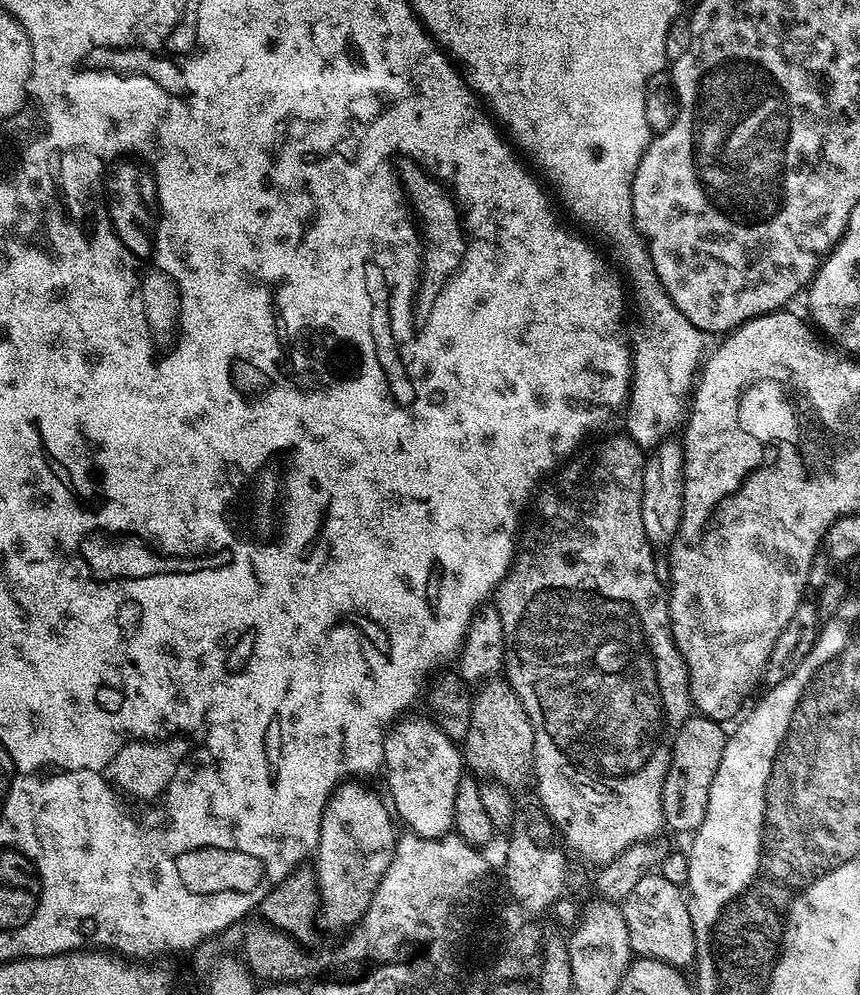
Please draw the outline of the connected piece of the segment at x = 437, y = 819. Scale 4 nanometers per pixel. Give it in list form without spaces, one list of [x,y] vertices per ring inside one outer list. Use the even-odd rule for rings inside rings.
[[[412,715],[397,719],[384,733],[382,772],[388,775],[387,795],[399,823],[404,823],[411,835],[424,838],[447,836],[454,828],[454,793],[466,772],[465,759],[457,741],[448,737],[436,725],[435,719],[423,720]]]

